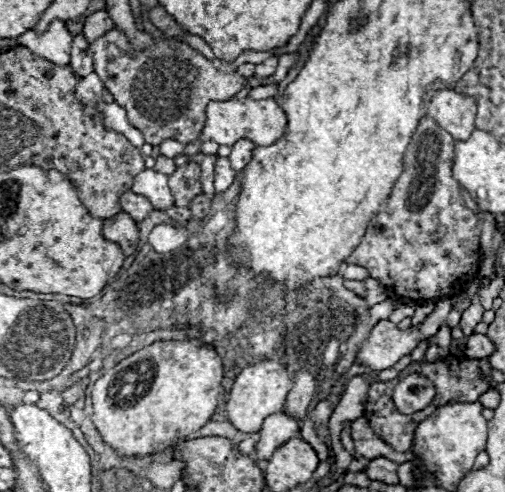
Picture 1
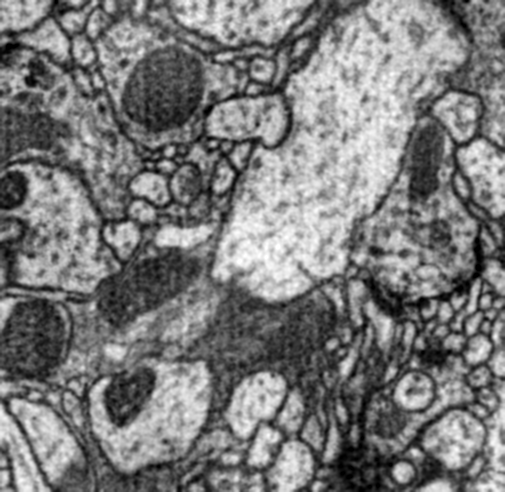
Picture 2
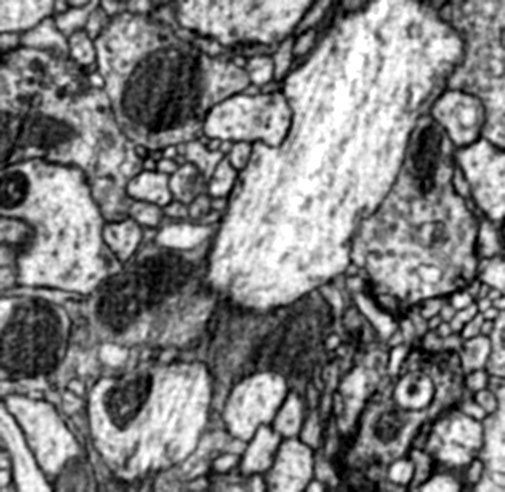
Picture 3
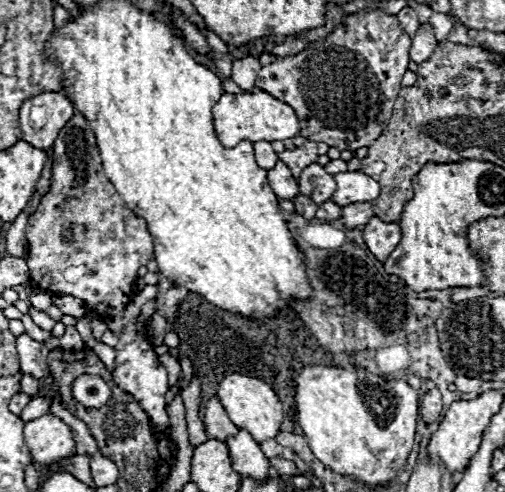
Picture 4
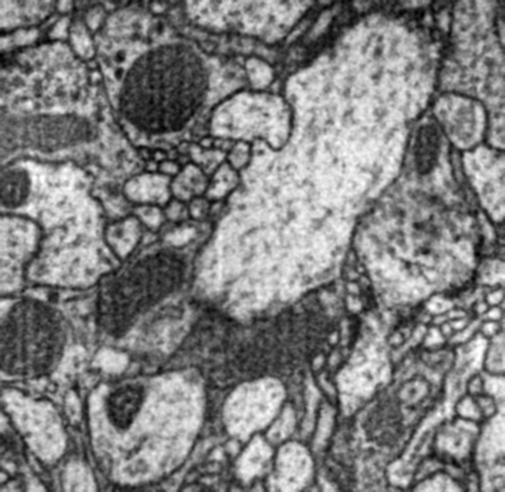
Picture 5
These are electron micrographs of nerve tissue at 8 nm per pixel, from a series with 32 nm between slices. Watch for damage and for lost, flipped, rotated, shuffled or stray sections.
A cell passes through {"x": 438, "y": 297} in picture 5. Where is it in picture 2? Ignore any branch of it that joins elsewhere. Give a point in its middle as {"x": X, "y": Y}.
{"x": 429, "y": 309}

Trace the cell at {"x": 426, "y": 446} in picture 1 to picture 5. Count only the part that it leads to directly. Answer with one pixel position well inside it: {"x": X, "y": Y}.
{"x": 455, "y": 440}

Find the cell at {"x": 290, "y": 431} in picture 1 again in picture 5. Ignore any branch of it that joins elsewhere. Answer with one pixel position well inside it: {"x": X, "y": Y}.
{"x": 256, "y": 462}

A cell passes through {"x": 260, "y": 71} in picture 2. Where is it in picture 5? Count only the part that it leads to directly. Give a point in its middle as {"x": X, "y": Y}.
{"x": 260, "y": 74}

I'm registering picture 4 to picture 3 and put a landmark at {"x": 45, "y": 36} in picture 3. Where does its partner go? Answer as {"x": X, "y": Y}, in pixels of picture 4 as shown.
{"x": 459, "y": 36}

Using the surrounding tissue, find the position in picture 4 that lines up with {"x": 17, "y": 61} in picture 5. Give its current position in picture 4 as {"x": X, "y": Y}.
{"x": 487, "y": 61}

